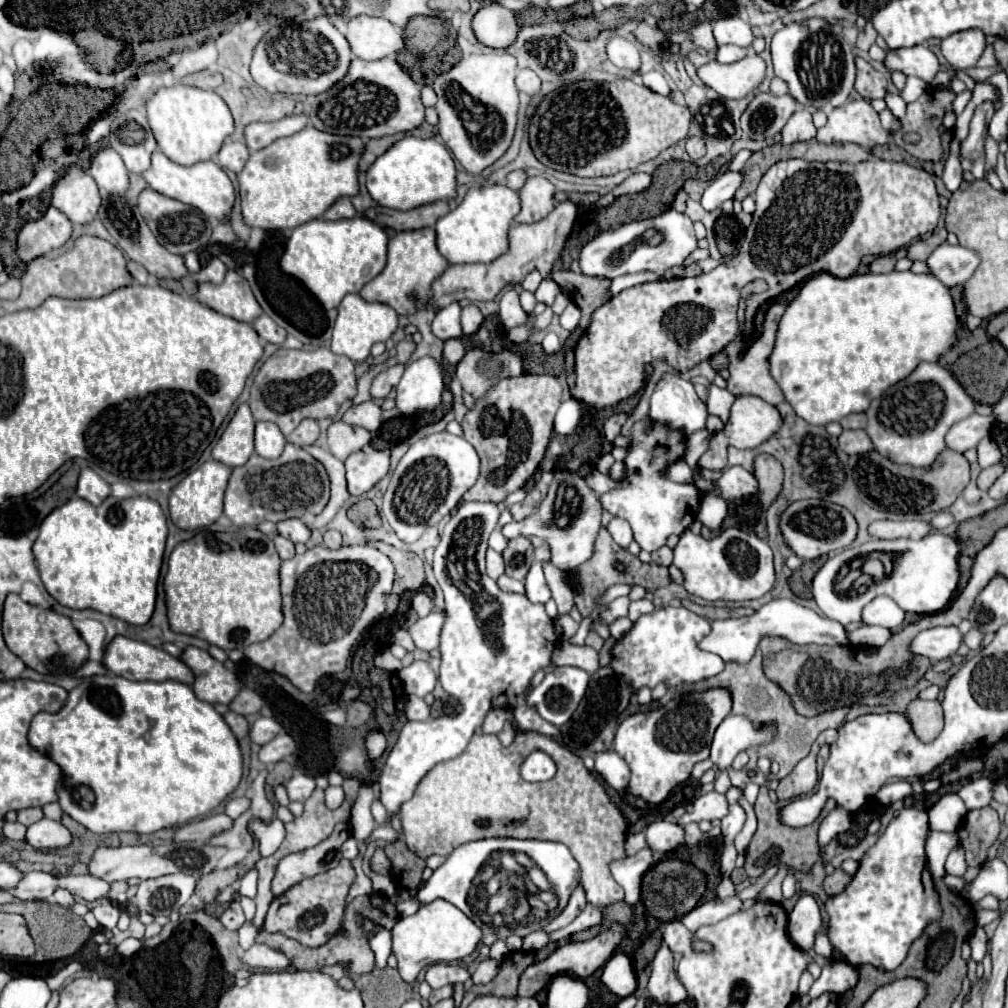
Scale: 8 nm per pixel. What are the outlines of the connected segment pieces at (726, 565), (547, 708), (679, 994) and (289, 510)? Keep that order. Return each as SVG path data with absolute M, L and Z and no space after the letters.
M739 528L721 530L713 540L685 530L673 550L673 564L683 572L683 586L689 594L705 600L753 600L771 592L775 582L771 546Z
M559 666L549 672L539 686L527 696L527 704L535 706L541 718L555 726L563 726L577 710L585 690L589 674L581 668Z
M663 944L657 950L655 960L651 962L653 972L649 978L649 994L657 1002L665 1004L677 1004L687 1000L687 990L681 986L679 978L675 976L675 962L673 962L673 952L669 950L667 944Z
M287 444L277 460L267 460L257 454L245 466L233 468L225 492L225 516L235 526L257 526L265 520L281 522L303 518L303 514L319 514L329 502L329 476L325 466L307 450Z

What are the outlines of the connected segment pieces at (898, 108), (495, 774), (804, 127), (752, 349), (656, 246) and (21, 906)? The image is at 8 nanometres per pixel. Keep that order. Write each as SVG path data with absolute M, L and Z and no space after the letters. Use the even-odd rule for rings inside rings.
M887 94L885 96L887 100L887 108L897 116L897 118L903 118L905 116L905 100L899 96L899 94Z
M519 732L509 746L503 746L497 736L491 734L475 734L465 748L465 752L453 760L437 764L417 786L415 796L401 806L399 814L403 822L403 834L407 848L419 858L429 858L431 854L449 856L455 846L463 842L493 838L493 836L509 836L509 838L537 838L537 840L555 840L563 842L581 868L579 886L585 890L585 896L591 904L603 908L613 902L623 900L625 892L611 876L609 864L625 858L625 838L627 838L627 820L619 812L619 808L609 800L605 788L593 778L593 774L583 766L583 760L569 752L559 742L535 734L535 732ZM531 750L545 750L555 758L557 776L549 782L525 782L519 774L519 766L523 762L523 754L531 754Z
M799 108L793 112L793 116L789 118L789 122L785 124L785 128L781 130L783 136L783 144L793 144L793 142L803 142L803 140L811 140L815 138L815 124L813 124L813 116L809 110Z
M773 302L765 314L765 324L763 324L763 332L761 336L749 346L749 350L735 362L729 366L729 372L731 372L731 380L727 380L727 390L735 396L743 396L743 394L751 394L751 396L759 396L763 398L765 402L777 406L785 400L779 384L773 380L771 372L769 372L769 356L773 354L773 346L775 346L775 334L777 334L777 326L779 326L779 320L781 316L785 314L785 304L781 302Z
M671 208L655 218L629 222L619 226L617 230L601 232L597 238L593 238L589 244L583 246L579 254L579 264L583 274L609 278L609 280L623 274L637 274L637 272L653 272L661 278L671 266L683 264L693 250L697 250L693 220L687 214L681 214ZM615 254L621 254L619 264L611 262Z
M27 900L27 902L19 902L19 904L3 904L5 912L17 912L27 920L29 926L29 934L35 942L35 962L47 962L47 960L59 960L65 956L75 954L85 942L87 938L93 934L91 928L85 926L83 918L77 916L73 910L63 908L55 902L45 902L45 900Z

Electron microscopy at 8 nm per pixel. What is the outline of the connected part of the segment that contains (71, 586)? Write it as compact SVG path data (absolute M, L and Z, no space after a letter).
M109 496L101 506L73 498L41 522L33 554L45 590L59 604L73 610L91 608L143 626L155 612L165 538L167 518L151 498L135 496L119 502Z

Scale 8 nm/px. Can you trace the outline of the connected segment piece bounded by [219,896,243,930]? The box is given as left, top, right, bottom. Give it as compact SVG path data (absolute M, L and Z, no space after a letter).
M235 896L233 904L221 914L221 924L229 930L239 930L243 924L241 924L241 906L239 906L239 896Z

